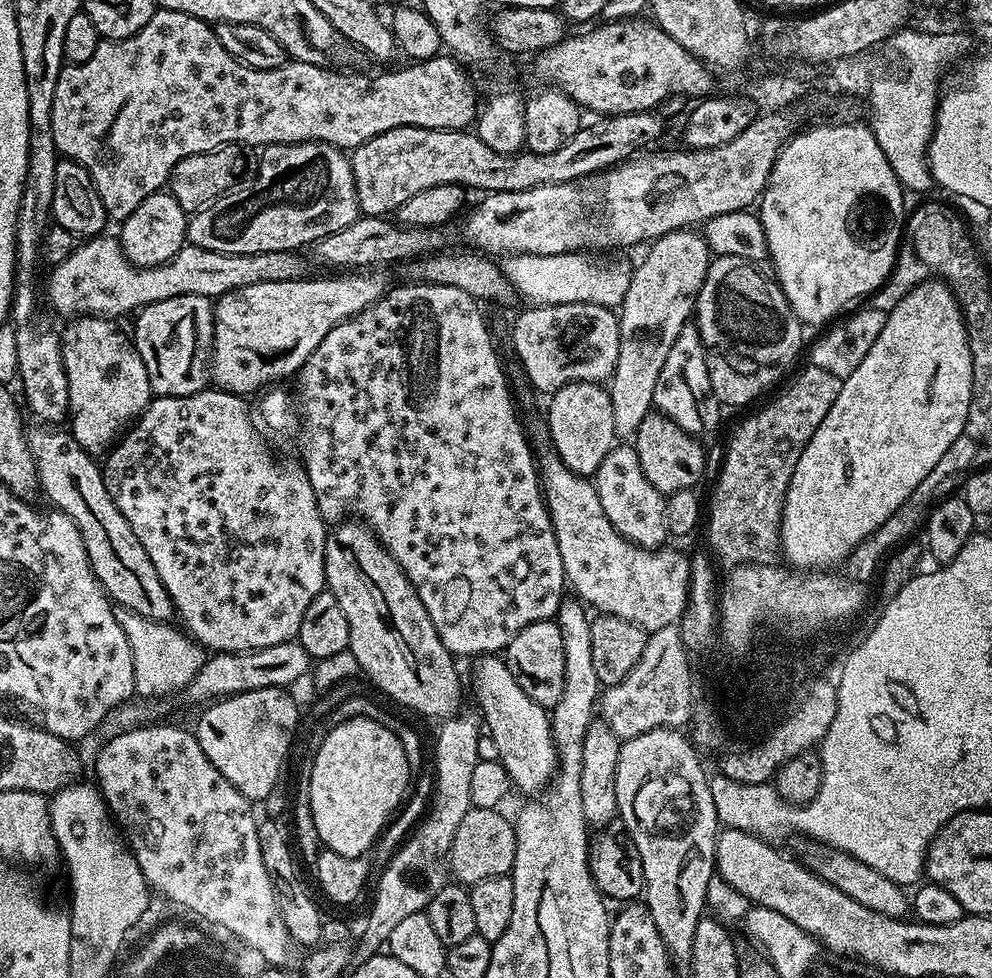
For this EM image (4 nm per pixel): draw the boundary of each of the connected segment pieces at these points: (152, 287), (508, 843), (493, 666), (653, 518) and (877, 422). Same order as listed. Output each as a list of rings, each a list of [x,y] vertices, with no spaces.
[[[101,234],[77,243],[71,254],[63,262],[51,269],[52,277],[48,280],[48,300],[52,308],[64,318],[79,318],[82,316],[107,316],[121,318],[129,312],[145,308],[147,304],[162,302],[166,298],[178,298],[186,294],[219,298],[228,292],[238,290],[242,286],[254,286],[258,282],[286,282],[299,280],[305,275],[304,264],[296,252],[263,252],[262,254],[222,254],[214,250],[202,250],[202,246],[185,243],[184,247],[174,254],[174,258],[165,264],[138,268],[130,263],[122,250],[119,239]]]
[[[471,807],[466,818],[458,822],[458,830],[454,830],[454,842],[450,842],[446,863],[459,883],[471,886],[486,882],[486,878],[498,878],[511,873],[516,857],[516,826],[502,813],[494,808]]]
[[[489,654],[475,657],[475,659],[471,661],[471,664],[473,676],[472,688],[476,691],[476,702],[480,706],[480,708],[478,707],[478,712],[482,717],[483,723],[486,725],[487,731],[494,738],[494,743],[498,745],[498,750],[500,751],[500,765],[510,774],[512,783],[517,789],[521,788],[524,792],[532,792],[528,794],[539,794],[543,792],[544,789],[552,783],[553,776],[556,775],[556,747],[554,746],[554,738],[552,737],[552,721],[550,719],[549,709],[538,706],[538,702],[534,702],[534,698],[530,698],[526,694],[526,690],[522,690],[522,686],[518,686],[518,682],[514,682],[514,674],[510,674],[507,659],[501,658],[496,654]]]
[[[617,443],[608,451],[606,458],[602,458],[602,466],[598,466],[594,483],[598,502],[602,502],[602,510],[606,510],[606,518],[619,536],[649,550],[661,547],[669,539],[668,527],[664,522],[665,497],[654,490],[642,474],[638,454],[631,443]]]
[[[933,278],[919,284],[898,306],[894,306],[888,311],[886,326],[882,326],[882,334],[870,346],[870,351],[866,358],[862,358],[862,366],[854,370],[854,374],[843,377],[843,384],[838,393],[838,398],[834,399],[834,404],[830,406],[826,418],[822,419],[821,425],[814,431],[814,436],[810,438],[809,444],[802,450],[802,456],[798,459],[798,464],[794,466],[794,472],[787,479],[788,489],[785,494],[784,513],[781,514],[779,551],[784,552],[784,556],[789,560],[787,563],[796,570],[832,570],[835,564],[843,565],[851,556],[858,545],[874,535],[878,526],[886,522],[886,518],[893,516],[914,494],[918,482],[938,466],[938,458],[942,454],[953,451],[957,440],[965,435],[968,426],[968,411],[970,410],[970,398],[972,397],[972,359],[970,358],[970,346],[968,345],[968,335],[966,334],[966,324],[964,323],[964,313],[960,311],[960,304],[956,301],[956,296],[952,289],[939,278]]]

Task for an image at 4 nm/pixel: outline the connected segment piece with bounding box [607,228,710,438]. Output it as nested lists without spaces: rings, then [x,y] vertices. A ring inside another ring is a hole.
[[[680,229],[651,241],[644,261],[635,265],[630,278],[630,290],[626,290],[626,298],[620,303],[618,319],[620,322],[620,341],[618,342],[618,362],[614,366],[607,385],[610,402],[614,406],[614,430],[617,437],[635,437],[638,426],[642,426],[642,418],[653,411],[654,386],[658,386],[658,374],[662,374],[662,366],[670,354],[670,346],[674,346],[674,338],[678,338],[678,330],[693,319],[696,299],[704,285],[708,273],[710,253],[708,241],[695,229]]]

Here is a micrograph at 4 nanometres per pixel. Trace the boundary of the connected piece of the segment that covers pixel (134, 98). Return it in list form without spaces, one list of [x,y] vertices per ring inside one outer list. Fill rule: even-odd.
[[[160,8],[150,18],[150,22],[146,22],[146,26],[142,26],[142,30],[138,30],[138,34],[130,34],[130,38],[122,38],[121,40],[106,40],[101,39],[98,50],[94,50],[94,54],[90,58],[86,58],[86,62],[81,64],[69,64],[65,63],[58,74],[58,86],[54,90],[54,106],[52,107],[52,129],[54,130],[54,146],[57,153],[61,157],[77,160],[82,166],[86,166],[86,170],[90,174],[90,178],[94,178],[94,187],[98,189],[98,198],[102,198],[102,206],[106,210],[109,221],[122,222],[126,218],[130,218],[130,214],[134,214],[134,210],[138,210],[139,204],[142,202],[142,198],[150,198],[150,194],[161,191],[168,183],[168,176],[174,170],[174,166],[178,166],[178,162],[182,162],[182,158],[190,158],[194,154],[202,154],[203,152],[212,152],[215,148],[221,148],[224,144],[243,144],[245,146],[267,146],[270,144],[297,144],[298,142],[306,142],[307,140],[317,140],[323,144],[332,144],[336,148],[341,150],[351,150],[356,148],[360,144],[365,144],[370,138],[374,138],[378,134],[382,134],[386,130],[394,130],[395,128],[443,128],[445,130],[464,130],[469,127],[475,121],[478,115],[478,96],[476,100],[476,88],[472,85],[473,77],[469,75],[463,64],[459,60],[453,58],[448,54],[441,54],[430,58],[429,60],[421,60],[419,62],[412,62],[407,65],[409,68],[400,68],[397,72],[384,72],[381,76],[376,76],[371,80],[368,76],[347,76],[347,71],[336,70],[340,72],[327,72],[327,67],[318,64],[307,64],[301,60],[289,59],[282,66],[277,68],[271,68],[270,70],[258,70],[257,68],[251,68],[246,66],[238,58],[234,58],[230,54],[230,50],[226,50],[226,46],[222,46],[222,42],[218,42],[216,37],[216,29],[209,21],[199,20],[194,18],[190,14],[185,12],[179,12],[178,10],[170,10],[169,8]]]

